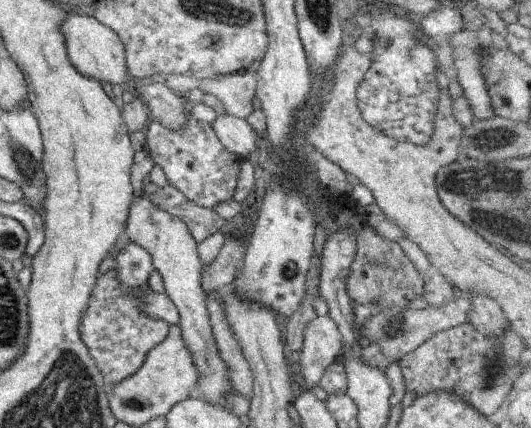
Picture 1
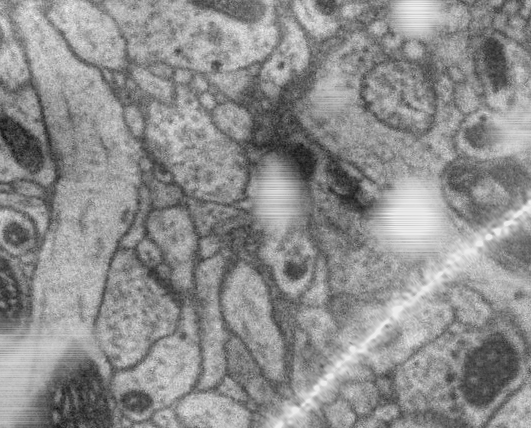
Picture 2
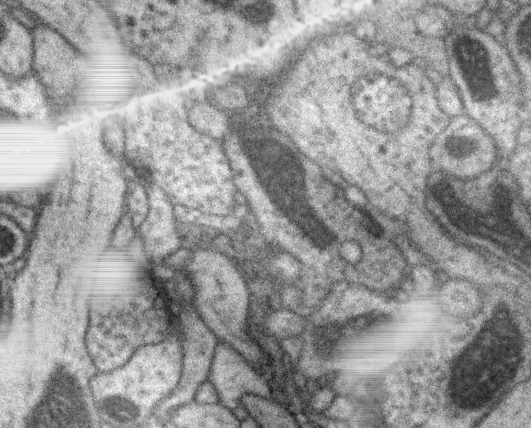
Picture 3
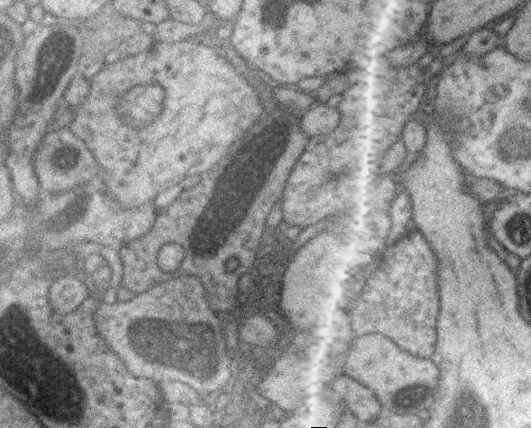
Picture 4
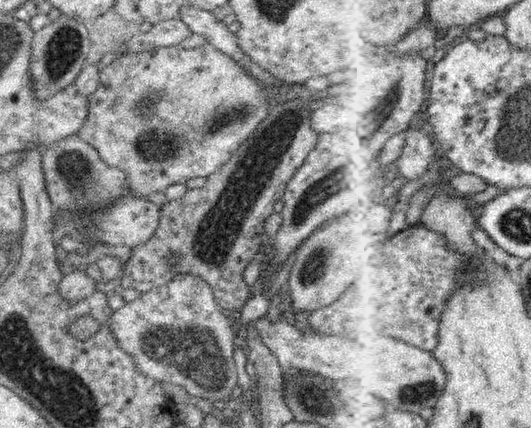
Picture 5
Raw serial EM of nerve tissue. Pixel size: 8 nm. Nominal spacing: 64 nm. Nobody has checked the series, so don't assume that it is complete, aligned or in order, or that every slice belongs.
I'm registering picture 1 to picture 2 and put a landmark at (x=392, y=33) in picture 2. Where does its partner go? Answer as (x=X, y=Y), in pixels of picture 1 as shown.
(x=386, y=38)

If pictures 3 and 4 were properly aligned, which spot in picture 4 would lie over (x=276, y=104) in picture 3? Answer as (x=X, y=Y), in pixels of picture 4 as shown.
(x=243, y=109)

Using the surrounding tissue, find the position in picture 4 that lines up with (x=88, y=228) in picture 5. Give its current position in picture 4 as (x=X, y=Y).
(x=86, y=227)

